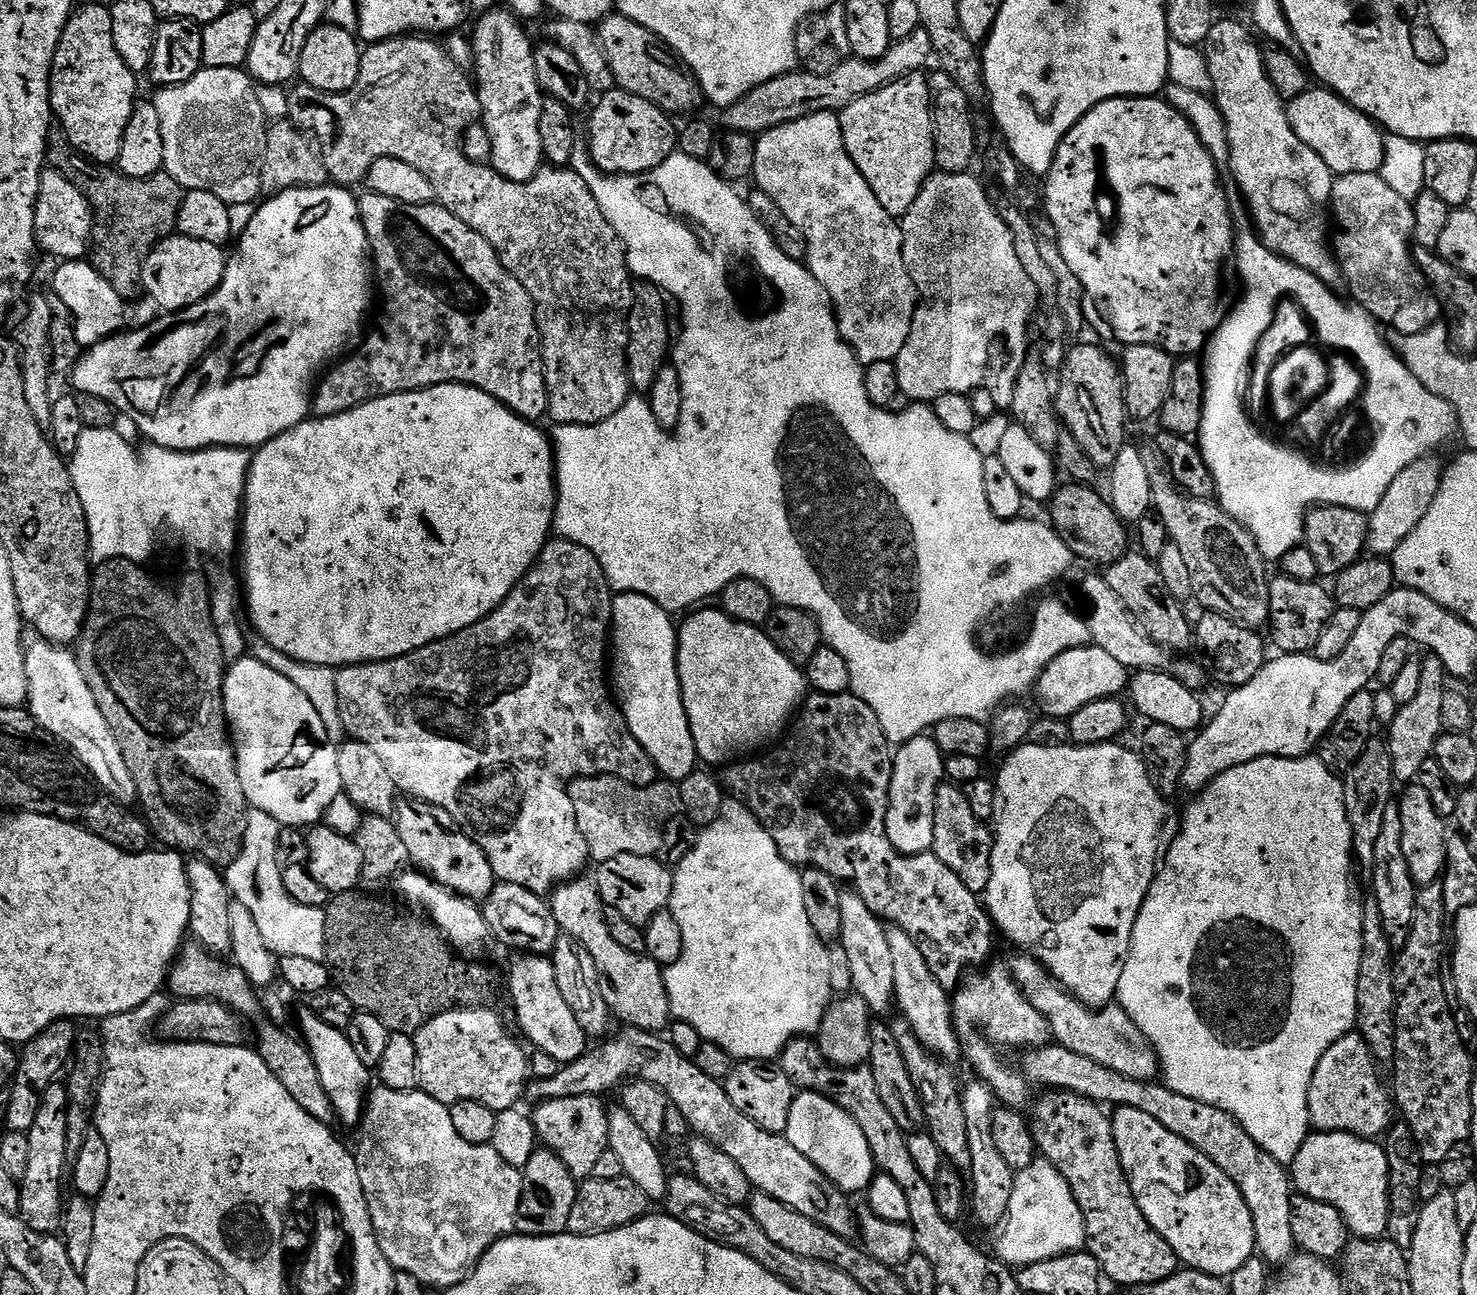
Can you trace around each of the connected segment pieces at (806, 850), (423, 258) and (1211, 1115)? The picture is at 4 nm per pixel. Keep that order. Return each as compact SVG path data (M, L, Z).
M846 691L837 696L809 695L799 709L798 724L799 720L801 728L792 737L790 737L791 735L787 737L787 740L789 739L788 744L781 743L779 746L773 747L771 751L764 754L769 754L769 756L761 755L759 758L748 758L743 762L733 762L727 765L723 769L723 787L735 799L741 800L749 808L758 818L758 822L762 822L762 826L770 834L770 838L774 838L774 842L778 846L782 858L786 858L786 862L796 865L801 870L817 868L826 874L830 874L837 882L852 880L851 887L861 896L863 902L866 902L876 916L889 925L906 930L906 934L910 934L910 938L914 938L918 950L922 950L922 958L926 958L926 966L930 966L930 974L934 974L938 978L941 986L949 990L955 989L969 973L989 963L988 955L992 952L994 925L981 897L977 893L971 892L966 886L966 882L962 882L962 878L958 878L958 874L954 874L954 870L950 870L950 866L946 866L946 862L942 862L931 851L918 853L915 856L904 855L898 849L893 848L887 839L887 830L884 823L886 822L888 795L890 794L894 748L893 745L888 743L886 734L878 722L878 714L874 714L874 710L870 710L870 706L866 706L866 702L862 702L862 698L853 696L851 691Z
M365 191L363 195L358 200L360 221L368 235L379 291L380 288L384 291L384 313L363 343L315 385L315 415L346 414L346 410L354 410L383 396L419 392L421 388L439 384L465 384L490 394L523 420L540 422L545 419L548 416L548 387L544 377L544 356L540 353L540 330L536 327L536 306L522 282L502 266L490 242L486 242L482 234L470 230L462 218L450 214L435 202L410 206L376 192Z
M1049 1042L1039 1048L1023 1053L1024 1061L1018 1064L1019 1071L1033 1085L1045 1084L1048 1090L1073 1092L1101 1106L1116 1108L1133 1108L1142 1110L1142 1114L1150 1114L1150 1118L1158 1118L1170 1134L1178 1134L1190 1146L1194 1146L1244 1196L1246 1206L1250 1206L1250 1214L1254 1218L1254 1234L1256 1235L1256 1252L1269 1266L1283 1266L1297 1251L1294 1230L1290 1230L1290 1214L1292 1213L1293 1185L1285 1165L1280 1164L1226 1110L1218 1110L1206 1102L1198 1102L1194 1098L1186 1098L1186 1094L1178 1094L1170 1090L1163 1082L1145 1082L1126 1078L1126 1074L1118 1074L1118 1070L1110 1070L1094 1058L1086 1058L1083 1054L1074 1054L1074 1050L1066 1050L1060 1044Z

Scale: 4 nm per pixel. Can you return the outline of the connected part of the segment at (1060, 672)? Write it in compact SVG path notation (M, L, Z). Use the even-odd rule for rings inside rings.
M1085 646L1058 654L1058 658L1054 658L1054 662L1050 662L1036 679L1034 693L1036 692L1036 704L1044 711L1041 713L1047 719L1067 721L1069 716L1078 714L1078 710L1082 710L1082 706L1089 702L1119 697L1120 691L1123 688L1125 691L1129 684L1130 669L1122 666L1122 662L1117 662L1111 654L1106 654L1106 650Z

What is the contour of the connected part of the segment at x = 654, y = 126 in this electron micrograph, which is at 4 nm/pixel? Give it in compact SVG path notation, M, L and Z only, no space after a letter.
M613 90L605 92L591 109L592 117L588 120L587 155L601 172L610 176L644 176L652 172L659 164L669 163L677 151L677 125L672 125L673 117L662 111L654 102L646 102L646 98L638 98L629 92Z

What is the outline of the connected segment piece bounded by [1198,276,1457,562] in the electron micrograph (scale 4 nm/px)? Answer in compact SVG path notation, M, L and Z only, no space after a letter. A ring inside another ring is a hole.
M1315 276L1312 280L1314 282L1308 284L1308 288L1284 288L1286 297L1297 300L1304 309L1308 310L1307 319L1315 325L1318 331L1332 337L1332 344L1343 345L1353 352L1359 352L1363 364L1367 365L1367 369L1370 370L1371 388L1369 388L1368 400L1374 405L1377 412L1373 414L1373 421L1381 420L1380 414L1390 411L1391 408L1396 408L1398 415L1407 417L1410 405L1413 403L1408 394L1422 394L1422 401L1417 403L1416 410L1421 415L1423 427L1414 430L1410 426L1404 426L1404 428L1385 426L1378 438L1374 453L1357 469L1339 474L1319 471L1315 466L1309 466L1305 463L1304 459L1300 459L1300 456L1294 457L1292 453L1285 451L1277 452L1276 448L1272 448L1270 444L1260 440L1260 437L1256 436L1251 428L1248 428L1248 424L1245 424L1244 416L1241 415L1240 410L1246 404L1245 402L1236 402L1236 380L1232 380L1232 376L1236 376L1238 373L1234 370L1232 363L1234 350L1218 347L1212 353L1205 355L1202 364L1210 382L1205 383L1204 386L1204 413L1198 433L1198 447L1216 483L1216 496L1220 507L1252 535L1258 550L1268 562L1279 562L1287 552L1301 547L1304 539L1304 517L1308 515L1313 506L1335 506L1371 514L1378 506L1378 502L1382 502L1386 490L1390 490L1390 486L1398 478L1398 474L1402 474L1402 470L1406 470L1406 466L1410 466L1413 461L1435 453L1432 451L1435 450L1436 443L1446 439L1448 431L1451 428L1453 431L1454 425L1457 423L1456 413L1452 411L1449 404L1440 396L1432 396L1430 390L1426 390L1426 386L1422 386L1422 382L1418 382L1418 378L1414 378L1410 374L1410 370L1401 362L1399 355L1389 343L1388 345L1384 344L1383 338L1378 333L1373 332L1370 328L1366 329L1361 318L1347 310L1333 289L1326 287Z

